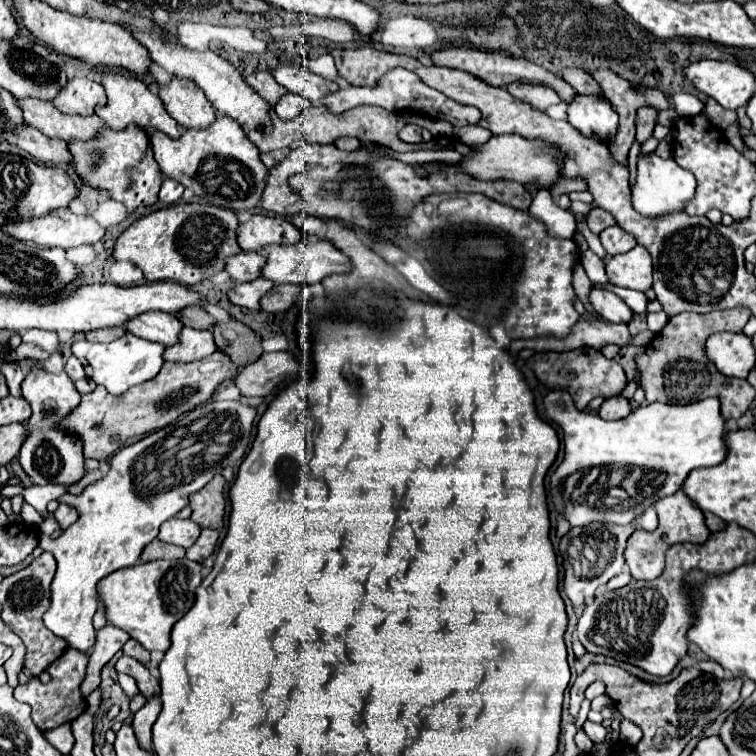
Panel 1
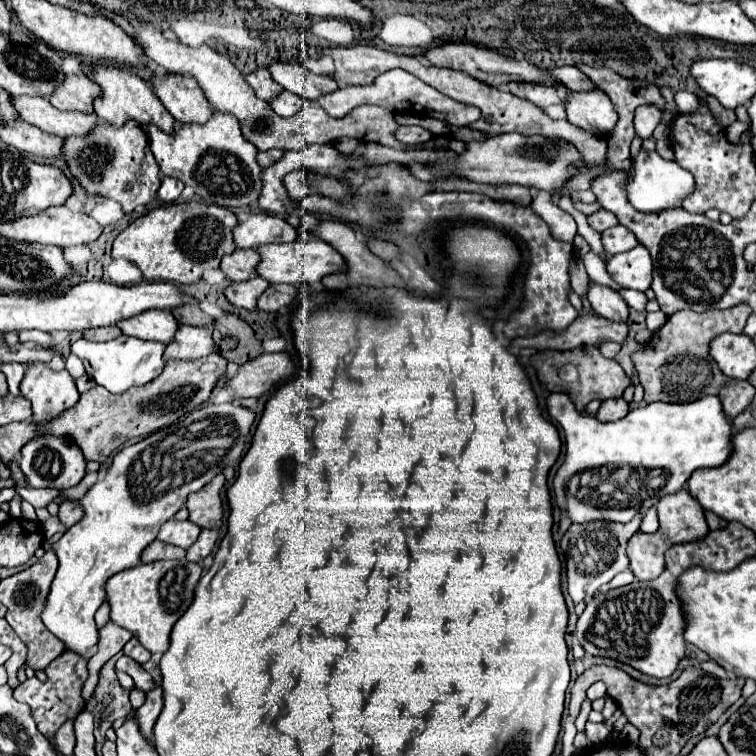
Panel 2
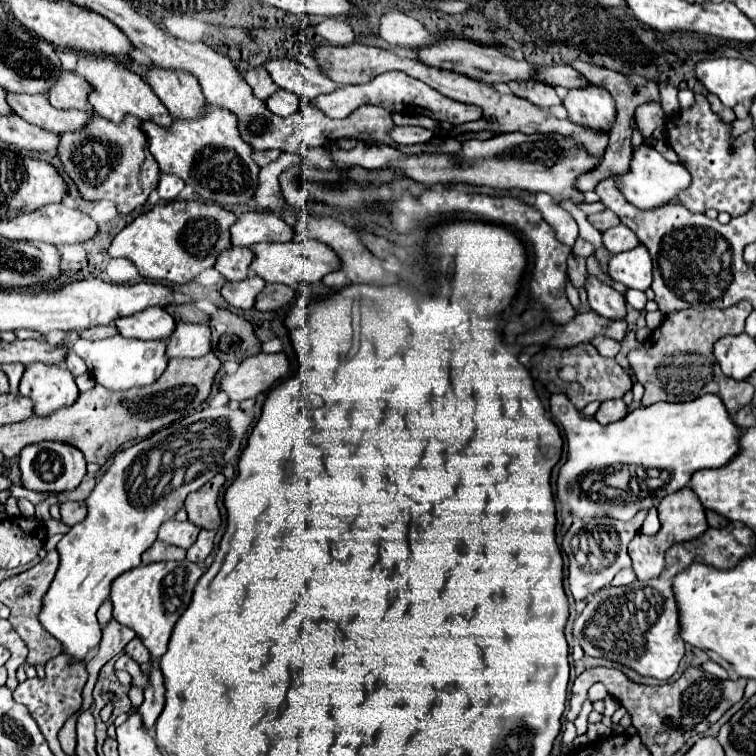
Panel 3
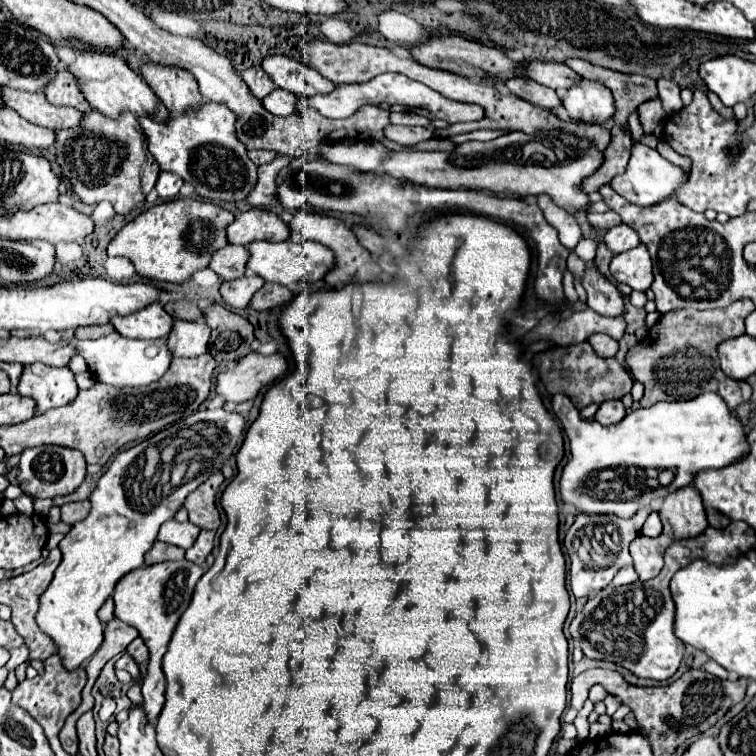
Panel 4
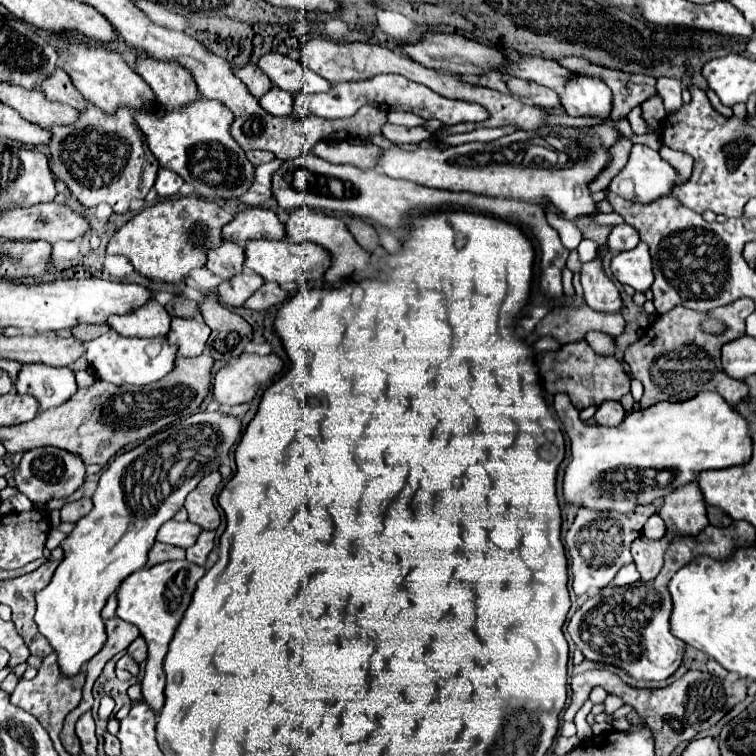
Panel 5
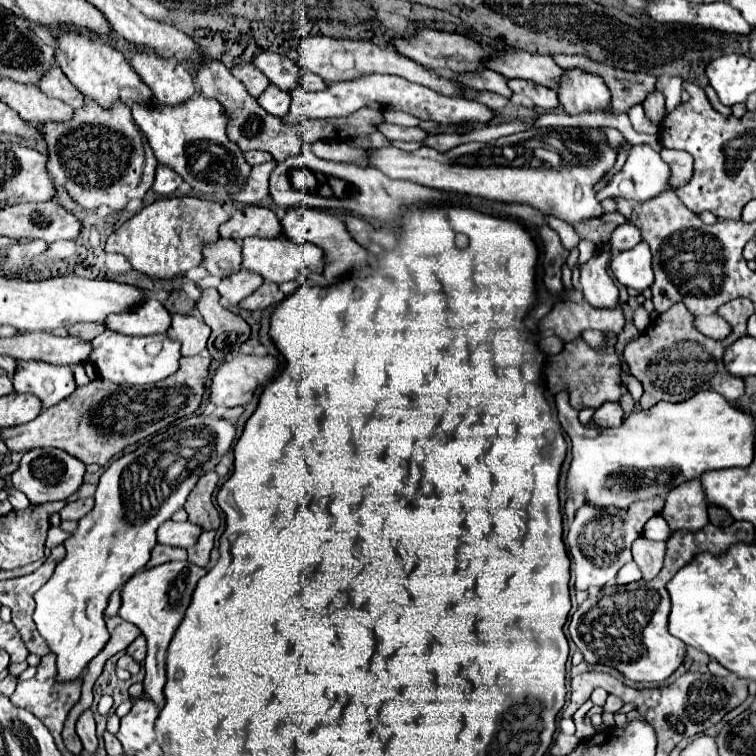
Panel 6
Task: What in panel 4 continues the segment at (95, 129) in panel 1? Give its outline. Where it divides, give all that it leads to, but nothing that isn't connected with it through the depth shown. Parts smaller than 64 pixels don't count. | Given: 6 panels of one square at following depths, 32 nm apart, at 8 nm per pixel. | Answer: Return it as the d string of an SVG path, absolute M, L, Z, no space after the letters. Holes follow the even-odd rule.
M2 88L2 96L4 102L16 110L24 120L36 124L36 126L44 126L48 130L58 132L60 128L76 128L76 124L80 124L80 120L84 120L84 114L76 108L56 108L52 106L44 92L20 92L20 90L10 90L10 88Z

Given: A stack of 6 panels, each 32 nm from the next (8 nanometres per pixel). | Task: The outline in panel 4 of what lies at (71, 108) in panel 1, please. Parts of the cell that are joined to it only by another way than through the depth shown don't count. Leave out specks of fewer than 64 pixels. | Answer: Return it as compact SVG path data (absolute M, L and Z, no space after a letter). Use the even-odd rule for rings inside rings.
M60 68L56 78L46 86L46 98L56 106L72 106L80 112L90 112L92 106L88 100L84 100L84 94L80 92L80 82L76 82L74 76L70 76L68 70Z

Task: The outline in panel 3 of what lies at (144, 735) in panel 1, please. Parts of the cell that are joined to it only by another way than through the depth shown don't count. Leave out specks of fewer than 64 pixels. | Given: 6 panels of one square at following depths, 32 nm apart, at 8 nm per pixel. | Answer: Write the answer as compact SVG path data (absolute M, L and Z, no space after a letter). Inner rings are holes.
M154 662L154 672L150 678L150 684L144 690L144 704L138 708L140 716L142 716L142 724L146 730L154 728L156 718L160 716L162 706L164 706L164 682L162 682L162 678L156 678L156 676L160 676L160 668Z

